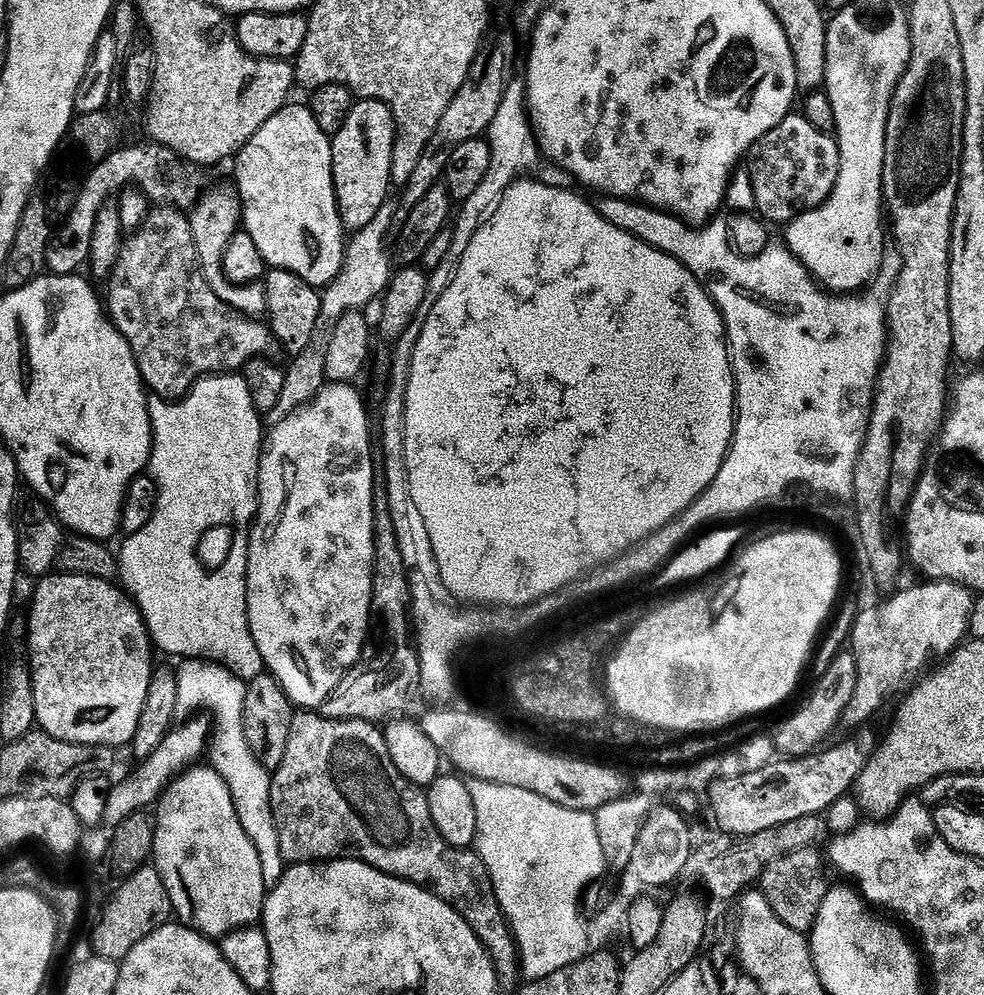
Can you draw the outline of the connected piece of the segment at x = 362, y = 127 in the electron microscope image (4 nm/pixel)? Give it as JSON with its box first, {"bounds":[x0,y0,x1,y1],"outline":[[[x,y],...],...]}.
{"bounds":[332,99,398,230],"outline":[[[357,99],[353,103],[352,109],[350,110],[350,118],[346,118],[346,126],[342,126],[342,130],[338,130],[338,134],[332,137],[332,173],[334,174],[334,186],[336,187],[336,204],[340,207],[340,217],[344,223],[345,229],[348,230],[359,230],[365,228],[371,220],[381,215],[382,209],[380,207],[384,204],[384,199],[388,196],[388,188],[393,187],[392,183],[392,151],[396,145],[398,139],[398,133],[396,130],[396,123],[392,117],[391,110],[384,105],[382,102],[377,100],[362,100]]]}

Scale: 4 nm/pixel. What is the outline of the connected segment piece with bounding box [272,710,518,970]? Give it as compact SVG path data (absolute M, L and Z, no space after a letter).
M300 710L293 715L290 726L290 742L286 742L285 757L281 765L272 772L272 813L278 826L278 838L282 846L282 854L289 865L310 864L313 862L327 862L347 858L360 860L363 864L369 864L372 868L385 872L388 876L396 876L399 880L409 880L411 884L417 884L419 888L427 888L436 896L441 896L446 903L451 904L458 914L474 930L476 937L484 943L484 949L492 956L492 962L497 969L516 968L518 964L518 949L516 937L508 925L504 912L500 909L500 903L496 897L496 891L492 885L492 879L488 873L488 867L482 862L482 858L475 851L463 848L451 848L438 834L438 826L434 826L434 818L430 818L430 806L425 789L418 788L406 778L400 776L398 766L390 758L390 750L386 750L386 738L383 731L370 720L331 720L328 716L316 710Z

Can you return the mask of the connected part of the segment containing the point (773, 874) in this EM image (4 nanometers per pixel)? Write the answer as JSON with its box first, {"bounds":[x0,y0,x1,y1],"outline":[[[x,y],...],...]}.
{"bounds":[758,847,830,934],"outline":[[[815,847],[799,848],[796,852],[786,854],[774,862],[764,871],[764,877],[758,881],[764,897],[770,902],[774,914],[790,926],[790,930],[808,934],[816,926],[816,919],[820,917],[820,911],[824,909],[824,900],[828,897],[830,881],[824,873],[826,860],[814,850]]]}

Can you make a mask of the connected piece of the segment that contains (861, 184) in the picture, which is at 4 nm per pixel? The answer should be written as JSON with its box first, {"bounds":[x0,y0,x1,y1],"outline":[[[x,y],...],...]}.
{"bounds":[786,2,912,294],"outline":[[[849,2],[844,8],[839,9],[835,13],[836,16],[827,21],[828,26],[828,37],[826,38],[826,78],[824,79],[824,88],[826,89],[827,96],[830,100],[830,104],[833,106],[834,110],[834,122],[836,123],[836,132],[834,135],[834,139],[836,144],[840,147],[840,173],[838,174],[838,178],[836,179],[836,185],[834,186],[834,190],[830,195],[828,195],[828,200],[824,204],[820,205],[818,208],[812,209],[811,212],[804,212],[801,216],[796,217],[795,220],[792,221],[791,224],[787,225],[786,232],[788,232],[788,240],[786,240],[786,247],[790,249],[793,254],[797,256],[798,259],[802,262],[802,266],[806,266],[806,270],[808,273],[813,276],[815,280],[817,280],[825,289],[832,291],[836,294],[852,294],[856,291],[859,291],[864,283],[867,282],[868,279],[871,278],[872,275],[875,274],[876,271],[879,270],[880,264],[884,260],[884,232],[886,236],[886,230],[884,230],[880,224],[880,212],[882,216],[882,207],[885,205],[884,203],[884,159],[886,158],[886,122],[888,121],[888,111],[890,110],[890,102],[892,101],[892,95],[894,94],[894,90],[898,86],[898,82],[901,78],[906,74],[906,66],[910,62],[910,50],[912,49],[912,43],[910,42],[910,30],[908,29],[908,17],[902,11],[900,12],[891,12],[888,8],[859,8],[856,5],[856,2]]]}

